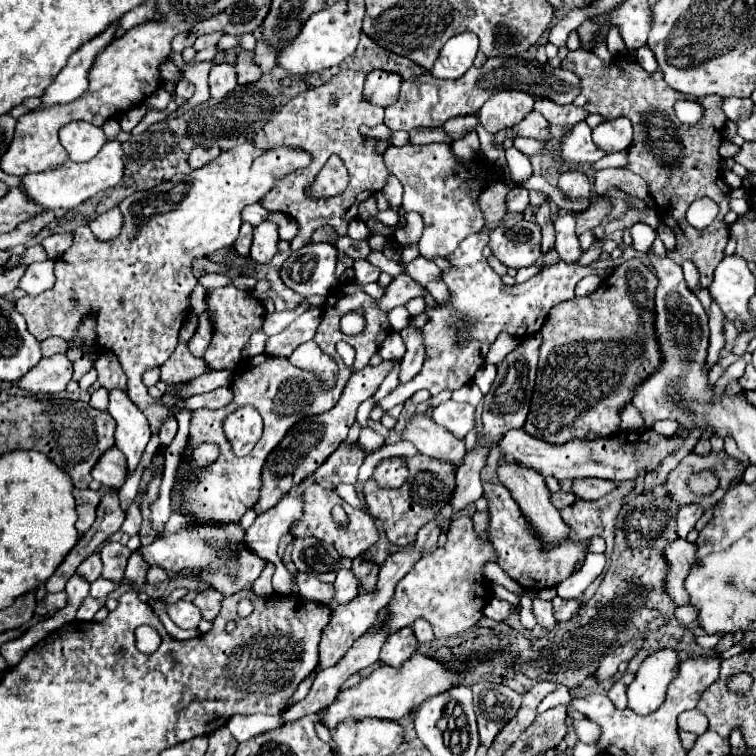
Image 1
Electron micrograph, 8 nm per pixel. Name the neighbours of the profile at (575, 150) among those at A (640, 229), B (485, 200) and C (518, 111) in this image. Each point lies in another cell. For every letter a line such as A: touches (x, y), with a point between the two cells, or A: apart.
A: apart
B: apart
C: apart

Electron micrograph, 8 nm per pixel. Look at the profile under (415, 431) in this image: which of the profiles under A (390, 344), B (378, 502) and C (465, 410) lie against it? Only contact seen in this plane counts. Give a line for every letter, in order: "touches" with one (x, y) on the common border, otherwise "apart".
A: apart
B: touches (438, 459)
C: touches (444, 427)

